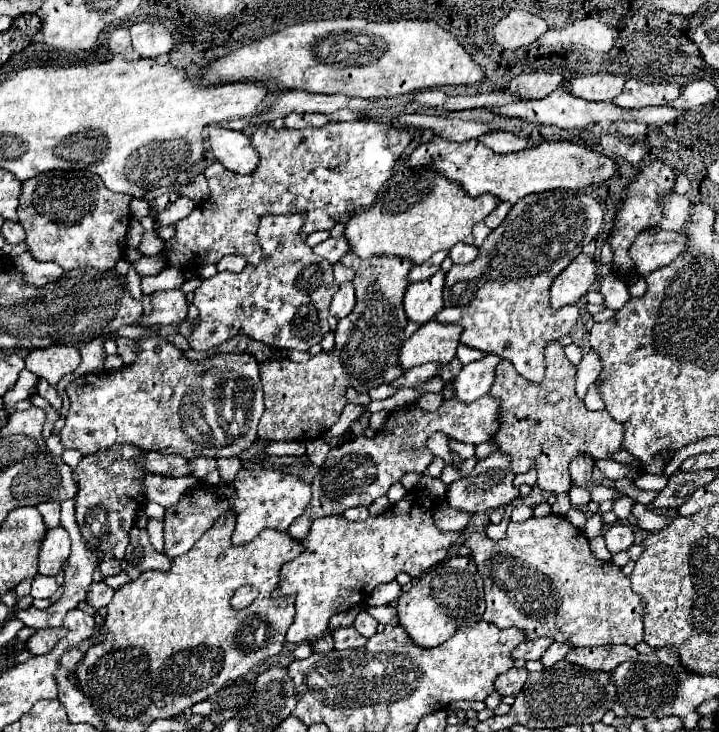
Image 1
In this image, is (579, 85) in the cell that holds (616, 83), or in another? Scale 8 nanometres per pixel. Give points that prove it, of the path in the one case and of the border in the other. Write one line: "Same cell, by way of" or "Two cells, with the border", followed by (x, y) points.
Same cell, by way of (587, 84)

